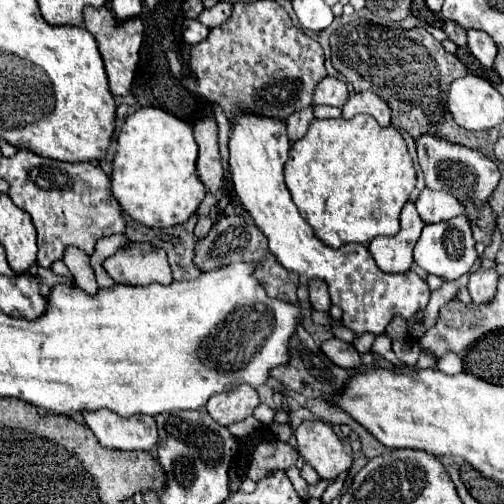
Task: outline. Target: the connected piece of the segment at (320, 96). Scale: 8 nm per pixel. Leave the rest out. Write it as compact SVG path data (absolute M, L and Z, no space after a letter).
M327 76L317 84L317 88L313 92L313 104L327 104L327 106L341 108L347 102L347 96L349 96L349 92L347 92L345 82Z

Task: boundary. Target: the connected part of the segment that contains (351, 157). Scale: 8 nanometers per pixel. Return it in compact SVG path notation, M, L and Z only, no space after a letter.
M367 114L351 120L315 118L307 134L289 150L285 184L315 236L339 248L347 242L369 244L375 236L399 232L399 214L415 188L415 170L407 144L393 126L383 128Z

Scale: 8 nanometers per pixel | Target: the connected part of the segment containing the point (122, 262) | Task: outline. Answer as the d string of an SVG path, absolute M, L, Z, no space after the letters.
M131 244L119 250L113 258L105 262L105 268L115 278L115 282L125 282L131 286L173 282L167 252L151 244Z

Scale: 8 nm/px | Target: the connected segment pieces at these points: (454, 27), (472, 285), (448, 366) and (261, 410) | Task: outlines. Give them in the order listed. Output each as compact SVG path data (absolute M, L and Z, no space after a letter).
M449 20L449 22L445 22L443 24L443 32L447 34L447 38L451 38L457 46L465 46L465 40L467 40L467 36L465 36L465 28L463 26L459 26L459 24L455 24L453 20Z
M477 268L469 274L469 294L473 302L485 304L495 296L497 288L497 272L493 268Z
M445 354L443 360L437 362L437 368L445 374L459 374L459 372L463 372L463 362L457 354Z
M259 404L253 412L253 416L261 422L261 424L271 424L275 418L275 410L271 410L267 404Z

